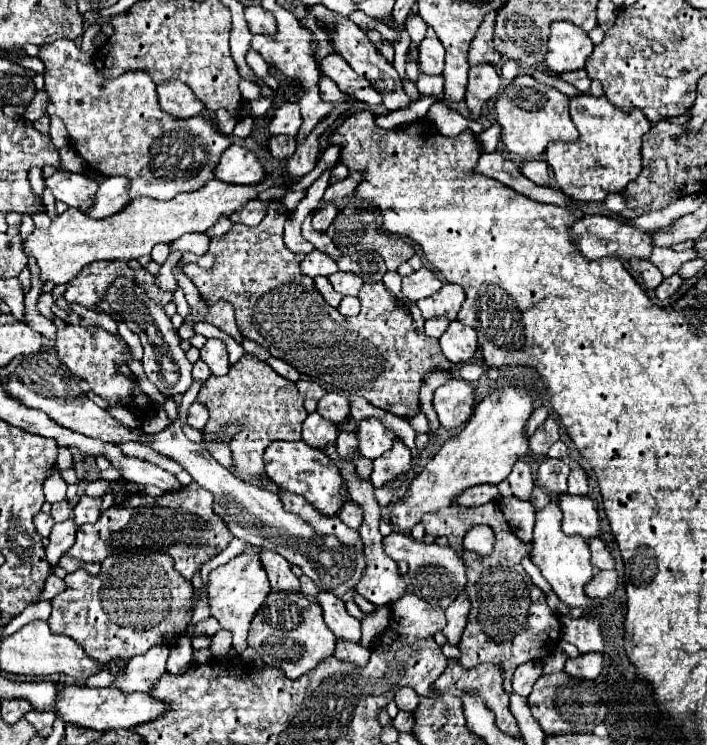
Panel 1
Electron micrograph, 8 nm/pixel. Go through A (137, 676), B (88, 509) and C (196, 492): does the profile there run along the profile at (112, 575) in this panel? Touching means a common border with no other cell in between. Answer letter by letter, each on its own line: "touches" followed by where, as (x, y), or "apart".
A: touches (148, 648)
B: apart
C: touches (153, 552)

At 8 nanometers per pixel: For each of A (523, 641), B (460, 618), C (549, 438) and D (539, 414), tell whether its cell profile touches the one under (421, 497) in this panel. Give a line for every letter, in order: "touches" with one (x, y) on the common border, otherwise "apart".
A: touches (435, 511)
B: apart
C: touches (528, 445)
D: touches (526, 422)

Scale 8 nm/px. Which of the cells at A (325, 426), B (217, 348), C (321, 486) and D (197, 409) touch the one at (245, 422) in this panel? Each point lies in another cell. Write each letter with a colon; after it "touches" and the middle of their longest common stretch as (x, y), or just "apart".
A: touches (301, 426)
B: touches (222, 375)
C: touches (264, 462)
D: touches (207, 412)

